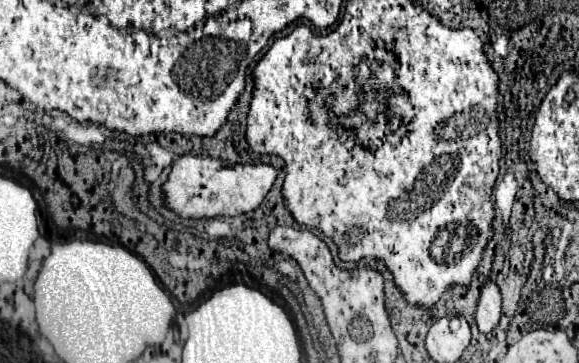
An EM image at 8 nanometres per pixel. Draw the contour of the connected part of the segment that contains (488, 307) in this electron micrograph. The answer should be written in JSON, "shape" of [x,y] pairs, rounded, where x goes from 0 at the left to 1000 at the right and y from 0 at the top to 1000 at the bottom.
{"shape":[[[841,777],[820,854],[820,882],[831,915],[848,915],[865,876],[865,804],[855,777]]]}

